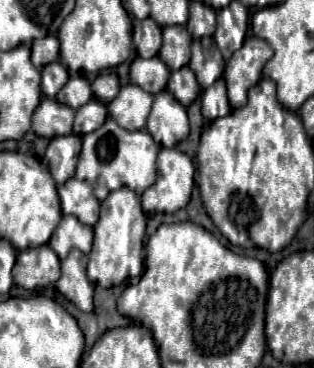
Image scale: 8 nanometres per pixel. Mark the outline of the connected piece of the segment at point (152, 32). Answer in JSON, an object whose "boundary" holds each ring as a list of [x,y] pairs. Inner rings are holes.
{"boundary":[[[149,17],[139,21],[139,35],[135,37],[135,47],[139,57],[155,57],[161,47],[161,27]]]}

